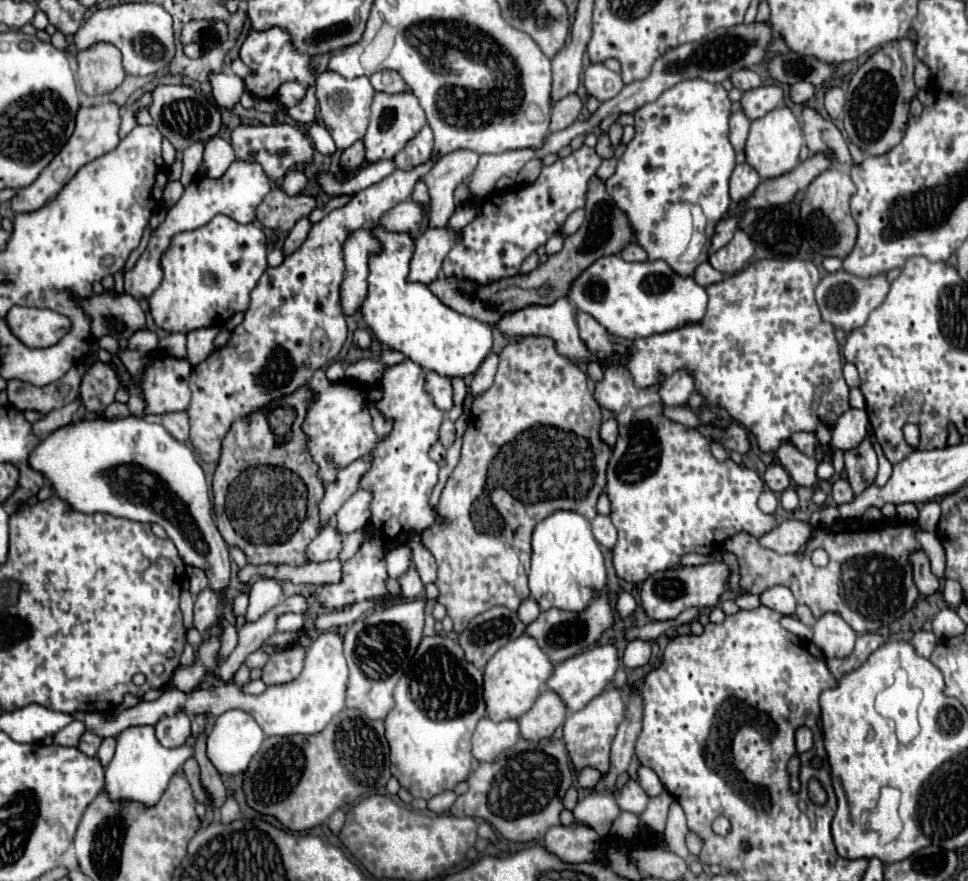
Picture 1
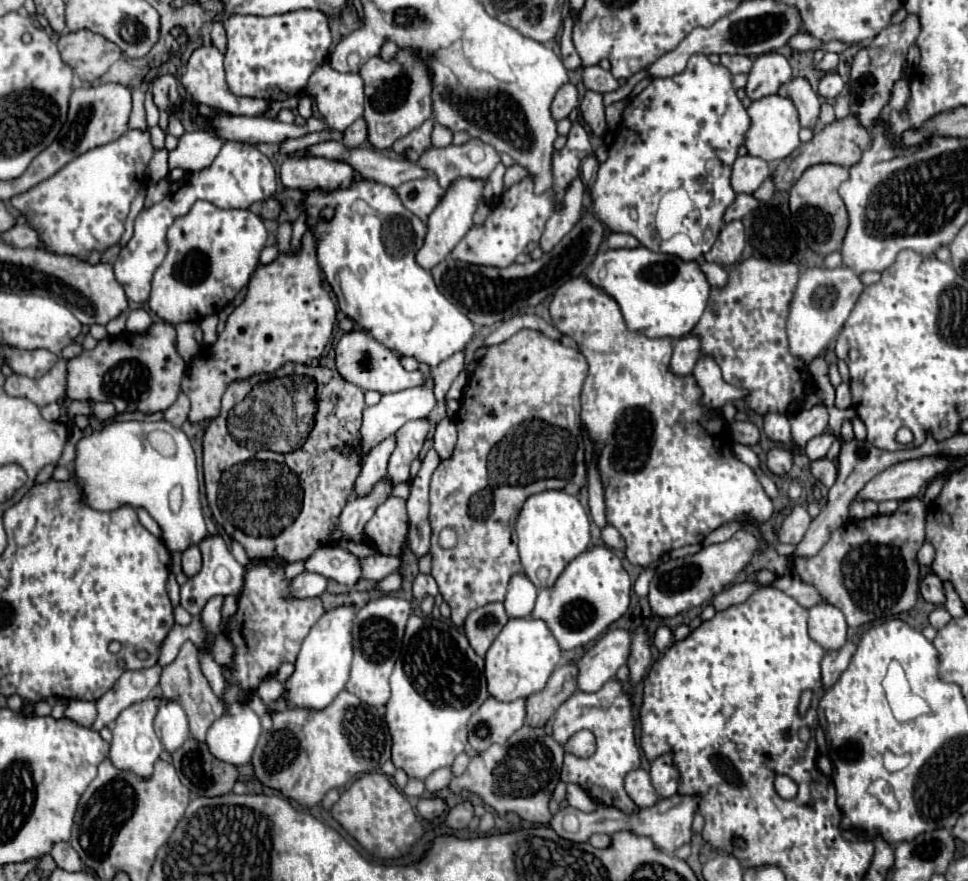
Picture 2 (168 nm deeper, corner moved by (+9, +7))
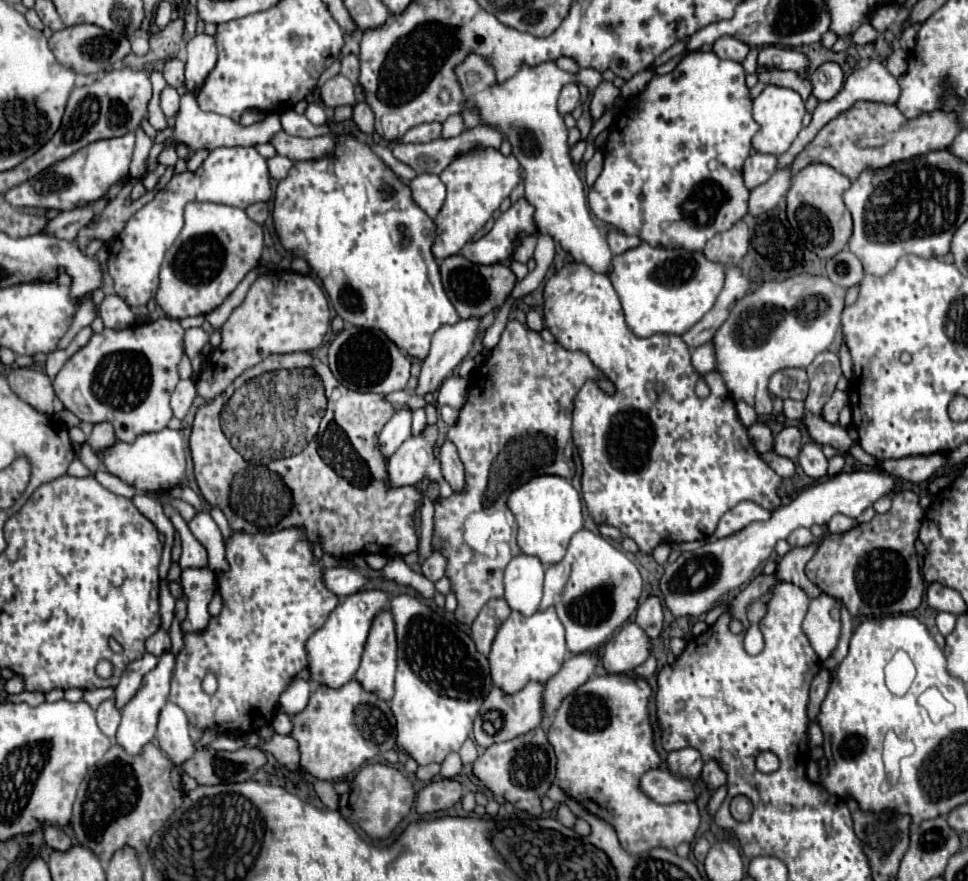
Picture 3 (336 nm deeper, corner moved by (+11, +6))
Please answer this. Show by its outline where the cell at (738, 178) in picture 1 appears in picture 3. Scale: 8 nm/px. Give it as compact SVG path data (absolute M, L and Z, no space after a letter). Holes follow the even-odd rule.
M754 154L748 156L744 162L744 184L748 186L748 190L764 184L772 174L776 172L776 158L770 154Z

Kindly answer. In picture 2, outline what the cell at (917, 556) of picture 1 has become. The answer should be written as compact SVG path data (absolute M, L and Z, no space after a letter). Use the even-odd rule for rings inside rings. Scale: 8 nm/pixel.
M926 575L920 581L920 593L928 603L934 603L934 605L942 605L946 601L942 579L936 575Z

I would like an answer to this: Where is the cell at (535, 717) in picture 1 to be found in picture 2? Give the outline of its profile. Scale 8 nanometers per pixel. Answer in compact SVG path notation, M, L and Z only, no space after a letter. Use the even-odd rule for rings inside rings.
M572 663L560 665L550 675L546 687L528 697L526 705L526 723L534 727L544 727L546 721L554 715L554 711L578 689L576 687L576 673L578 667Z

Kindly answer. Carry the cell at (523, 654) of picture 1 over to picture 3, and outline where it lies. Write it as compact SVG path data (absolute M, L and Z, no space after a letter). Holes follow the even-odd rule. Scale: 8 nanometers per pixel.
M554 608L536 612L528 618L512 612L508 620L500 626L492 642L492 652L488 656L490 676L496 688L504 690L504 694L514 694L516 690L522 690L528 682L544 684L546 680L550 680L560 670L566 654L568 650L564 640L564 626L558 620Z

